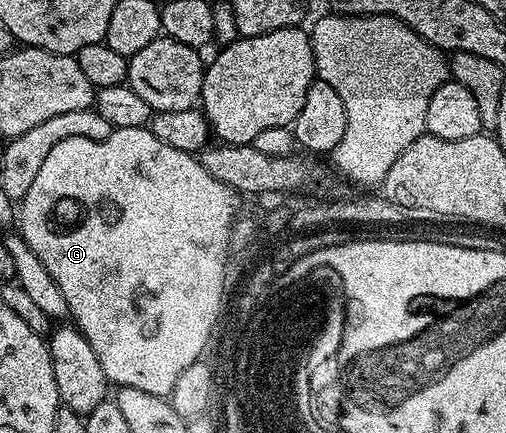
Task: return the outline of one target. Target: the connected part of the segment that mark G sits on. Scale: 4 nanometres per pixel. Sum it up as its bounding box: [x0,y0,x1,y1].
[17,126,241,397]

